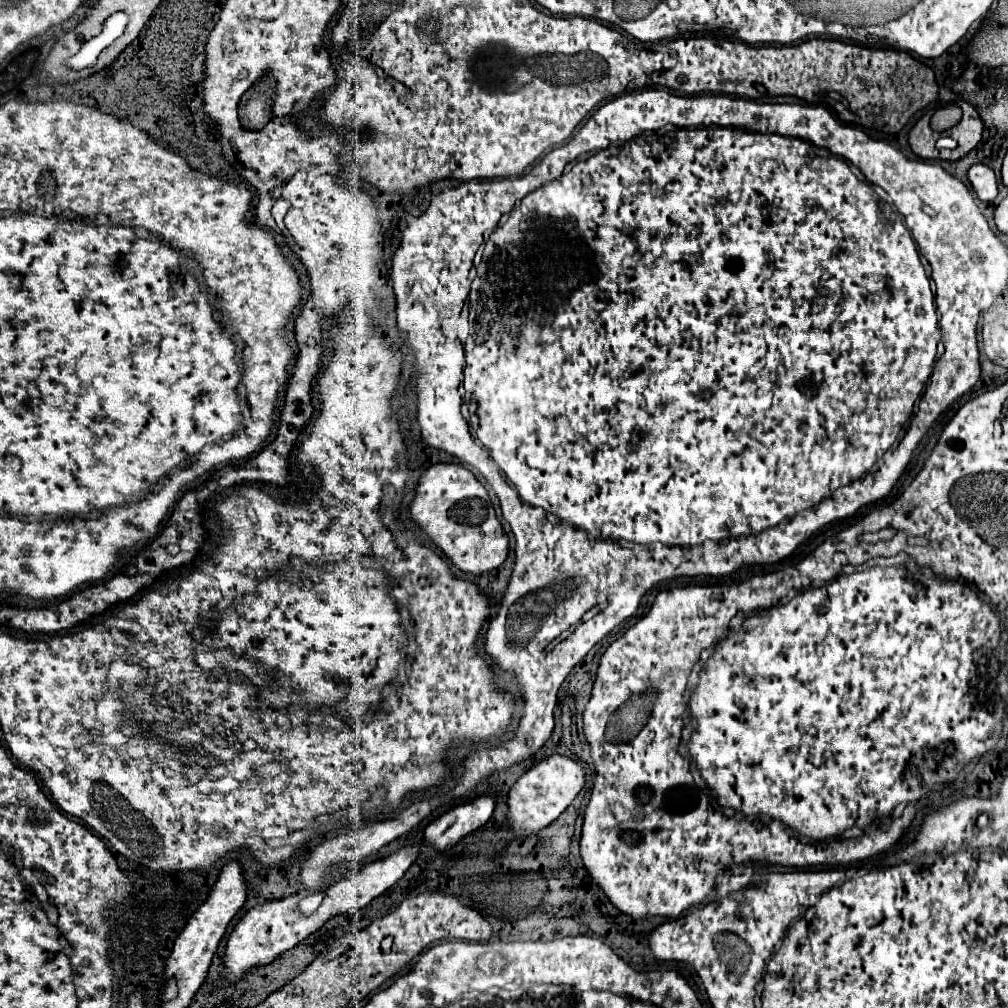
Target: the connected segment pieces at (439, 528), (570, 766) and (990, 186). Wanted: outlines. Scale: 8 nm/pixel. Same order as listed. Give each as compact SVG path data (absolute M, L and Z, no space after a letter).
M436 464L428 468L416 484L408 510L410 520L446 554L458 570L480 576L498 568L506 560L508 536L494 514L486 488L470 470L456 464Z
M562 754L546 756L542 762L532 766L524 776L520 776L520 780L512 786L508 794L510 828L516 832L516 836L530 836L546 828L574 802L574 798L584 788L584 782L586 782L584 766L578 760L572 760Z
M974 164L968 170L968 178L972 182L972 188L976 196L984 202L992 202L998 196L998 182L994 176L994 170L986 164Z

